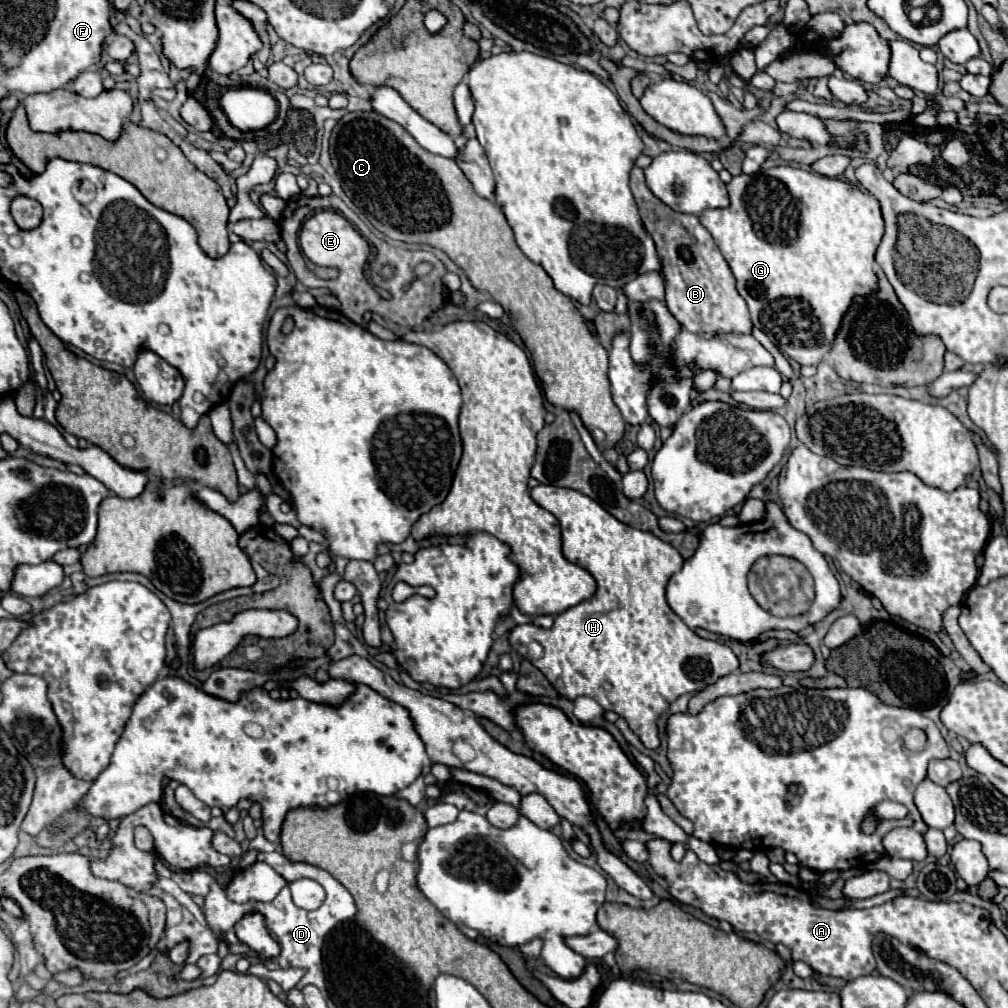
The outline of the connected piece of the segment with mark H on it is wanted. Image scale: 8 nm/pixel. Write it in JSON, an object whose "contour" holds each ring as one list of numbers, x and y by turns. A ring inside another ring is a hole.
{"contour":[[538,485,532,489,532,499,560,521,564,557,570,563,590,571,598,583,598,589,590,599,558,613,550,629,542,629,536,625,514,627,510,633,510,645,522,657,528,657,526,645,538,641,544,649,544,655,530,661,546,675,546,679,560,695,568,699,576,699,582,695,596,699,604,711,614,711,624,717,630,729,648,749,656,749,660,745,656,725,658,717,664,715,680,695,700,691,712,685,718,677,736,671,738,659,728,645,698,637,666,603,666,583,684,563,678,549,648,531,640,531,620,523,602,505,580,491,554,485]]}

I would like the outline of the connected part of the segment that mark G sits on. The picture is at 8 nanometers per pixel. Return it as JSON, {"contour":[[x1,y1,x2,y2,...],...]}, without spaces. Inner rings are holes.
{"contour":[[772,167,772,169,760,169,754,175,744,175,744,173,736,175,728,183,728,195,730,195,730,207,706,209,700,215,700,223,710,231,716,245,720,247,722,255,726,257,726,261,736,277,738,293,746,299,746,303,750,307,752,323,756,323,756,327,762,329,766,335,774,335,774,337,770,337,770,341,778,349,782,349,782,353,788,355,790,359,798,361,800,365,818,365,830,353,832,343,842,327,844,313,848,311,854,295,870,295,870,293,874,295,878,289,878,277,874,273,874,253,876,253,880,239,884,235,884,221,882,221,878,199,874,199,868,193,862,193,858,187,854,187,842,179,832,179,832,177,824,177,818,173,808,173,808,171,802,171,796,167]]}

